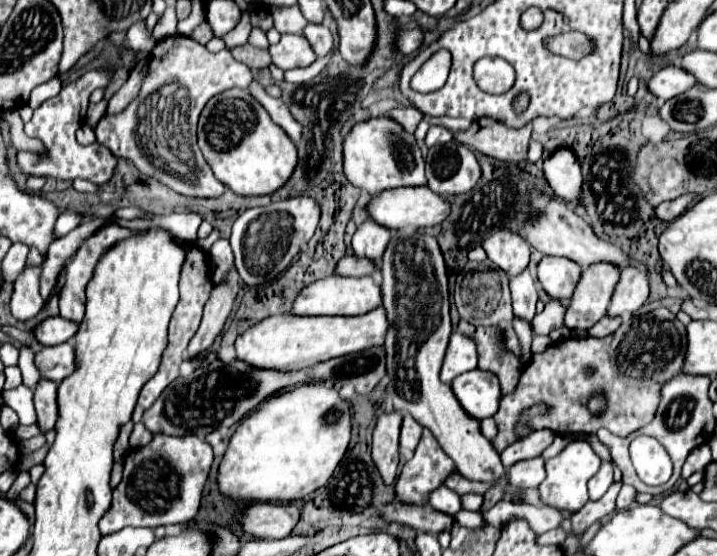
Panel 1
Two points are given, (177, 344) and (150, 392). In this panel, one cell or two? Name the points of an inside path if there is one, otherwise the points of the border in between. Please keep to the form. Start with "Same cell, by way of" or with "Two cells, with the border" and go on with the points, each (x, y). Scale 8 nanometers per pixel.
Same cell, by way of (165, 368)

